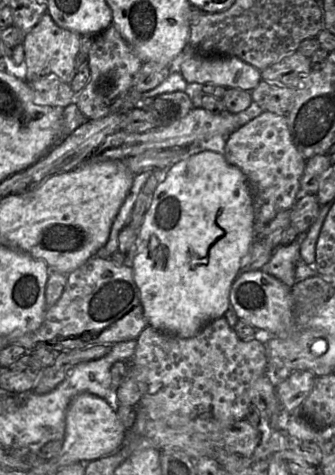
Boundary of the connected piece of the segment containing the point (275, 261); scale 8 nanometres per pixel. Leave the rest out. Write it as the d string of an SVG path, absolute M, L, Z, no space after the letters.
M301 233L291 244L277 247L273 251L270 260L261 270L274 276L291 288L296 283L295 268L300 260L300 249L304 238L305 233Z

